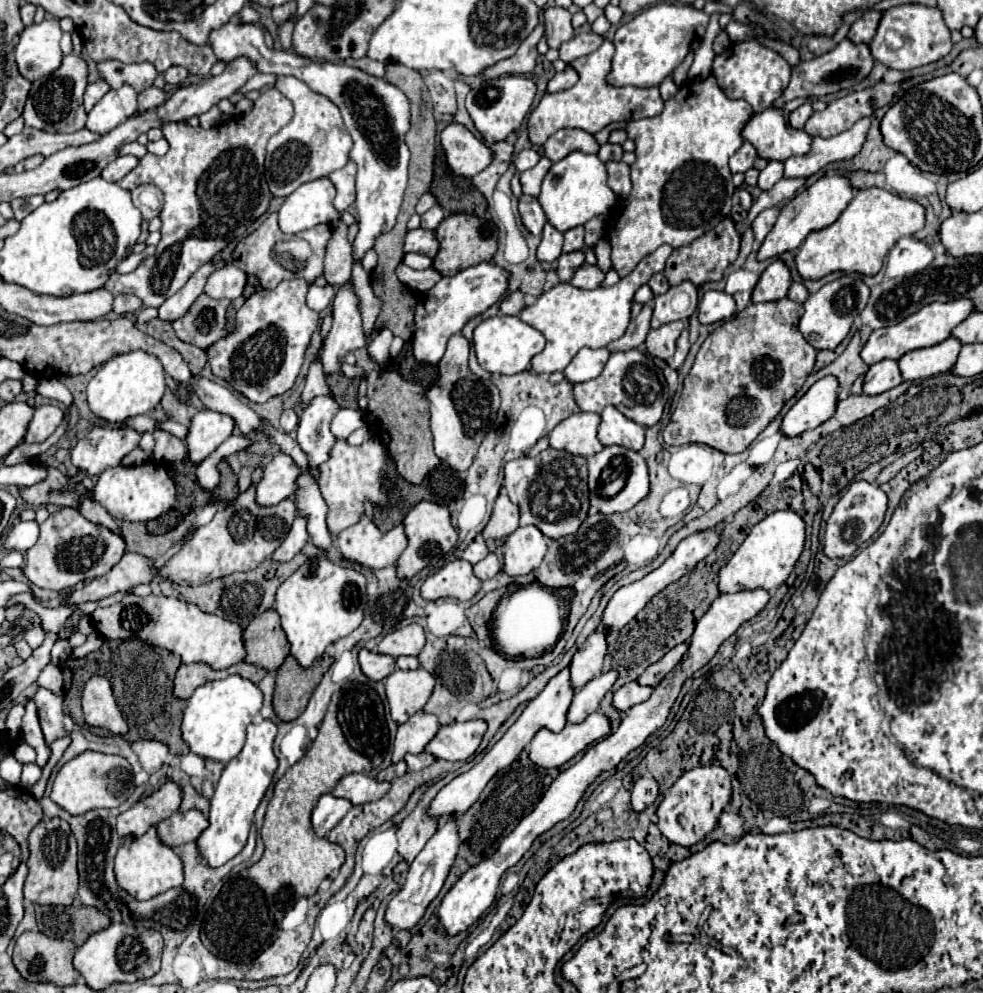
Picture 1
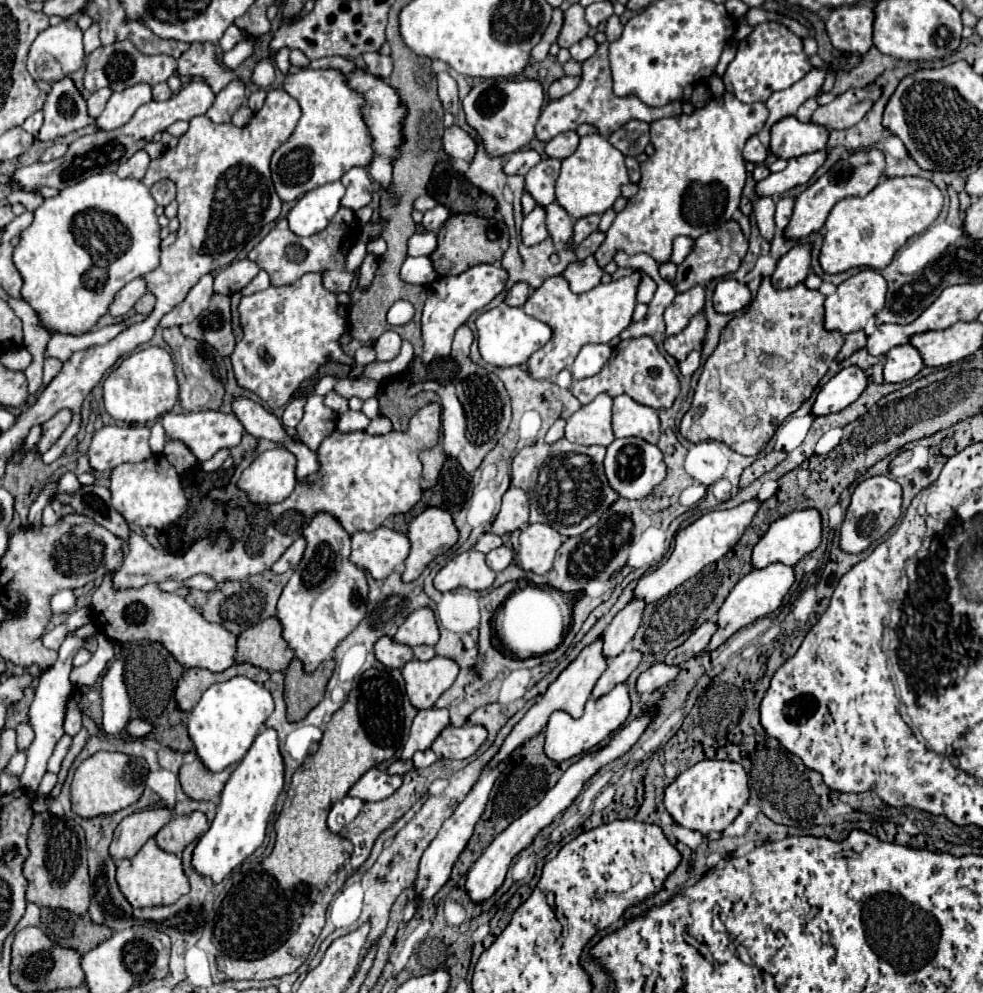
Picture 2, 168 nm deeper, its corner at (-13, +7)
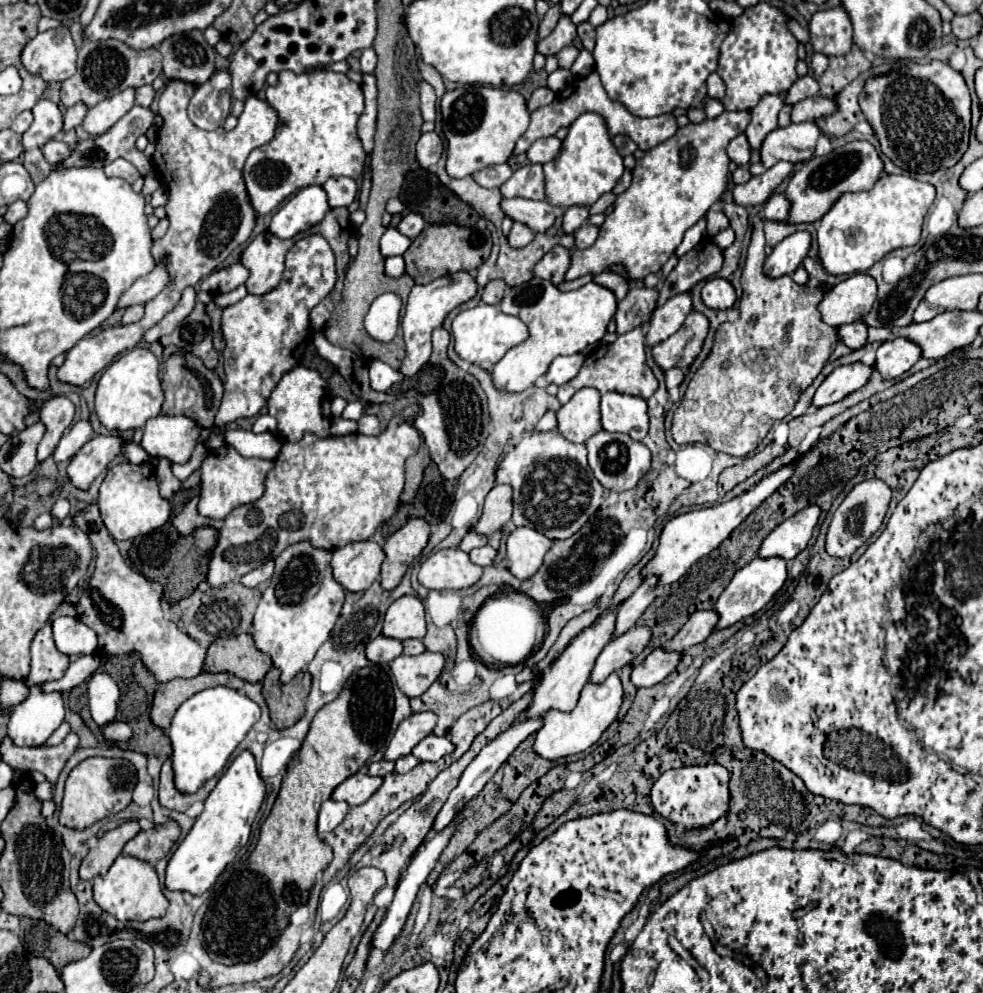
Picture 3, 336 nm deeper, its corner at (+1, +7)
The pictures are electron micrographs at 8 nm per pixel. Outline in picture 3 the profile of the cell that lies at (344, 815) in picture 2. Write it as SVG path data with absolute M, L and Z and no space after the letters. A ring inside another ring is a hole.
M334 799L324 801L320 807L320 815L318 815L318 835L324 837L332 829L336 829L344 821L348 811L350 807L344 801L334 801Z

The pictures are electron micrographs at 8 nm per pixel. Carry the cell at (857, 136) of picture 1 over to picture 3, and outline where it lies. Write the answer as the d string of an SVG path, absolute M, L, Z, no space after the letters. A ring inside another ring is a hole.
M778 161L766 173L758 175L758 177L752 177L744 185L736 185L734 187L734 201L738 205L744 205L744 207L762 205L774 193L774 189L792 173L792 169L794 169L792 163Z

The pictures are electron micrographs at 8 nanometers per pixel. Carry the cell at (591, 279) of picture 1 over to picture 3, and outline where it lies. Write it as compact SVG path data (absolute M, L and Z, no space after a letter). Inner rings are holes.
M556 245L556 249L552 249L548 255L544 255L534 269L534 277L552 281L554 285L562 285L564 283L564 275L570 267L570 251Z

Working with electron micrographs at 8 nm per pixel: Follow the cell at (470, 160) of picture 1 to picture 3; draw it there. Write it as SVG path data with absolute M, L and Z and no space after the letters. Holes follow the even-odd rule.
M434 131L424 133L416 145L416 159L424 169L428 169L438 163L442 151L444 151L444 145L442 145L442 139L438 137L438 133L434 133Z

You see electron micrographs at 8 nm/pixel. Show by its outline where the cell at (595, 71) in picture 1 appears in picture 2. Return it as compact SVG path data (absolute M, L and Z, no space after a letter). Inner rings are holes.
M612 15L606 21L606 45L600 45L598 51L596 51L596 55L582 63L584 73L582 73L582 81L578 83L578 87L572 93L564 95L562 99L550 101L546 105L546 109L542 111L542 115L540 115L538 123L536 123L536 139L548 143L558 133L574 131L582 123L594 125L600 131L600 135L610 137L614 131L618 131L630 119L652 123L652 121L662 119L662 117L678 117L678 115L682 115L682 103L680 101L668 103L666 107L648 107L648 105L644 105L636 97L624 97L624 99L620 99L620 97L612 95L612 75L610 75L610 63L608 63L608 43L614 41L614 39L618 39L620 35L622 35L620 17Z

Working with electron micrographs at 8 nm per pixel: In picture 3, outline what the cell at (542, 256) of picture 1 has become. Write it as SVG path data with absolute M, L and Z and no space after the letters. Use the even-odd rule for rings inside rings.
M502 199L502 211L528 225L536 233L546 233L556 219L556 209L548 201L530 201L530 199Z

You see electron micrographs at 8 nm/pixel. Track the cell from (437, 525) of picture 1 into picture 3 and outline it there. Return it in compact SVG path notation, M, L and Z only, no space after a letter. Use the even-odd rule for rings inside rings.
M420 517L408 519L404 527L400 527L396 533L388 537L384 545L386 559L382 563L380 573L380 583L384 589L392 591L394 587L398 587L406 569L422 553L428 539L430 539L430 525Z

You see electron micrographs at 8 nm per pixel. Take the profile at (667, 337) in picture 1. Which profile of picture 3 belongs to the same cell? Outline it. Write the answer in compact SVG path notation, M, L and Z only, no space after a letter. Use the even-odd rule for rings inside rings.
M690 311L684 325L674 335L652 347L652 357L664 371L670 367L688 369L694 357L700 353L706 335L708 319L698 311Z

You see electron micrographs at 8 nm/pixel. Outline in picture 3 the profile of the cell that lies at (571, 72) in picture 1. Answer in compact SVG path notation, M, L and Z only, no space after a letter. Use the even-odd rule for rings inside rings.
M538 87L538 89L532 93L530 101L528 101L528 109L534 111L534 109L538 109L538 107L544 107L544 105L552 103L554 97L556 97L556 93L554 93L550 87Z

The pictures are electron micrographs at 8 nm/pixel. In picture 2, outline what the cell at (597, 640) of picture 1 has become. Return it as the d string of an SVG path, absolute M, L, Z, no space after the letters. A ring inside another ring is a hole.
M632 599L606 627L604 631L604 655L606 657L616 657L622 653L628 643L632 641L634 633L638 631L638 625L642 621L642 613L646 609L646 601L642 599Z

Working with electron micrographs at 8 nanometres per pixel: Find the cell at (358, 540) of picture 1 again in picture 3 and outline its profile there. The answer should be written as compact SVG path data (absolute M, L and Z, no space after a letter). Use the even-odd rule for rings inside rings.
M370 539L348 543L334 551L330 563L334 569L334 579L346 591L364 591L378 579L384 557L382 547Z

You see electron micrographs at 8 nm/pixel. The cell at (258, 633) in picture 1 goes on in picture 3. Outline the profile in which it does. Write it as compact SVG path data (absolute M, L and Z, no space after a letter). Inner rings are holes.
M240 633L236 637L218 637L208 647L208 657L204 663L204 671L208 673L228 671L250 683L262 681L270 667L272 659L256 647L250 633Z

